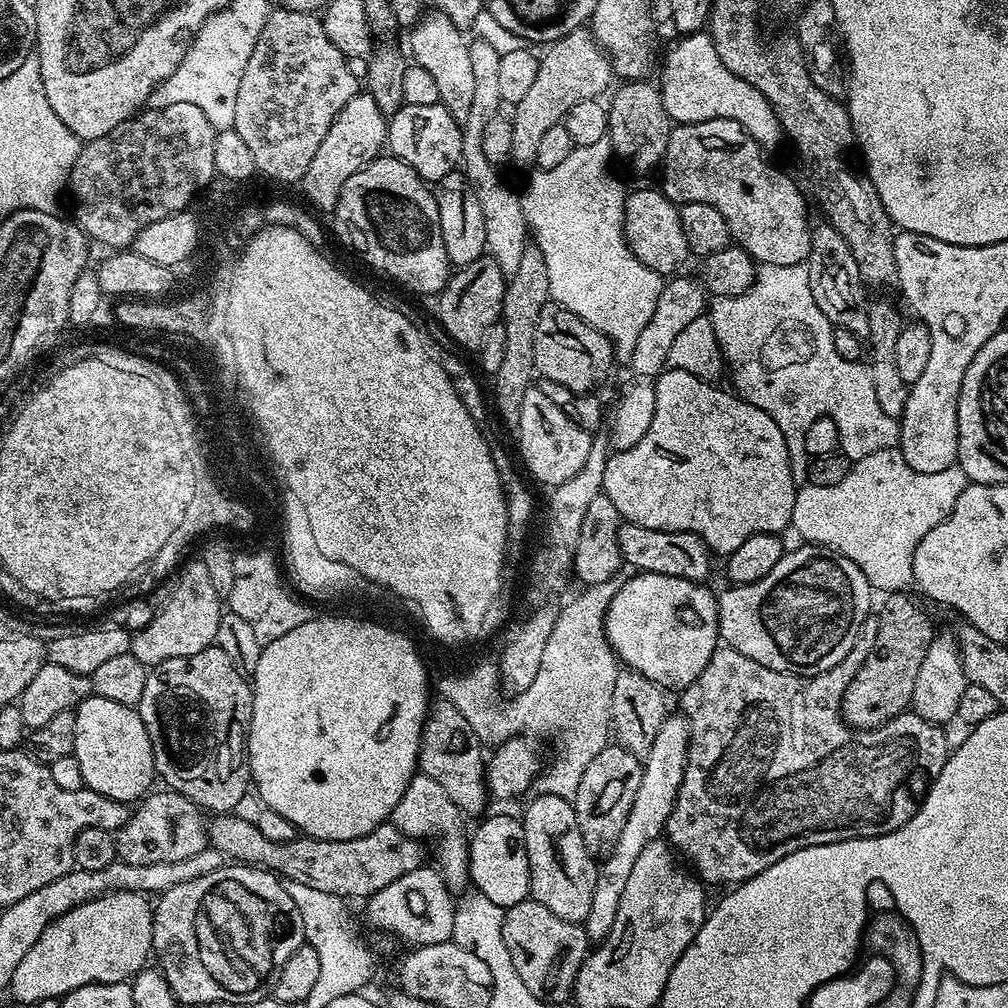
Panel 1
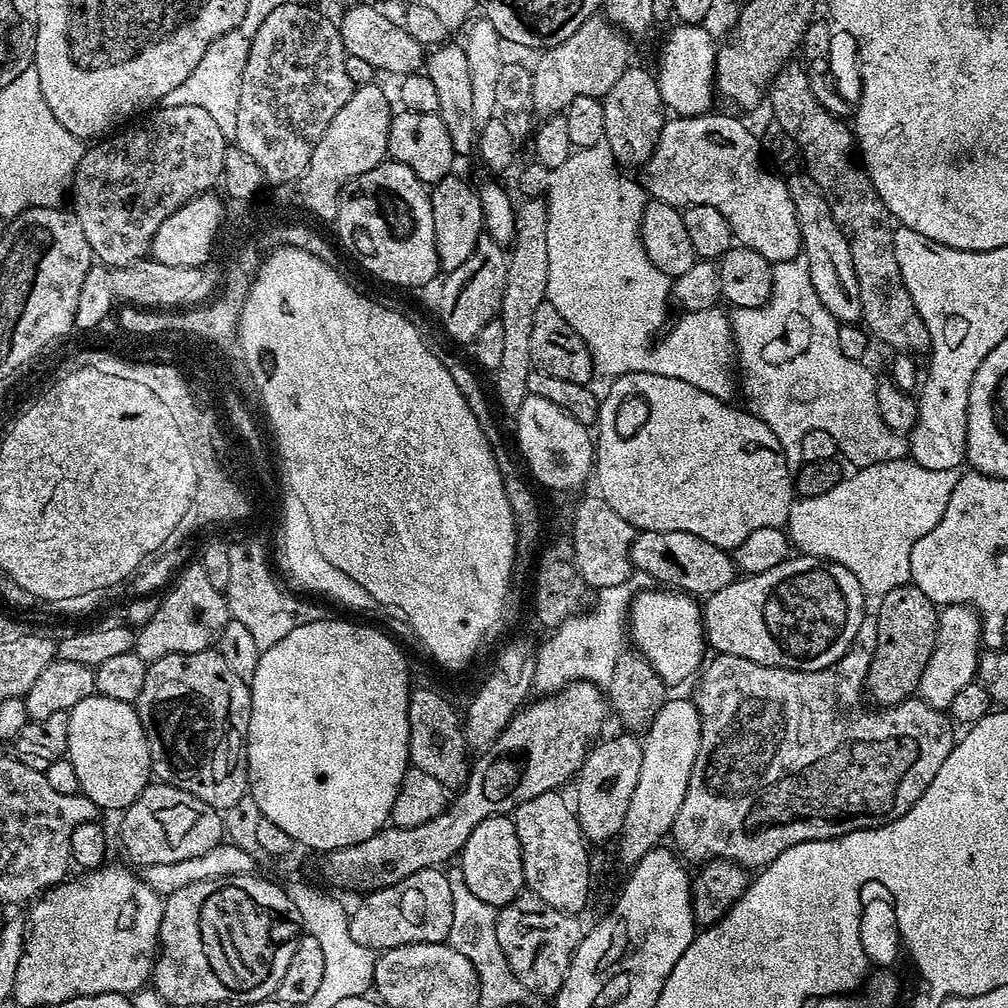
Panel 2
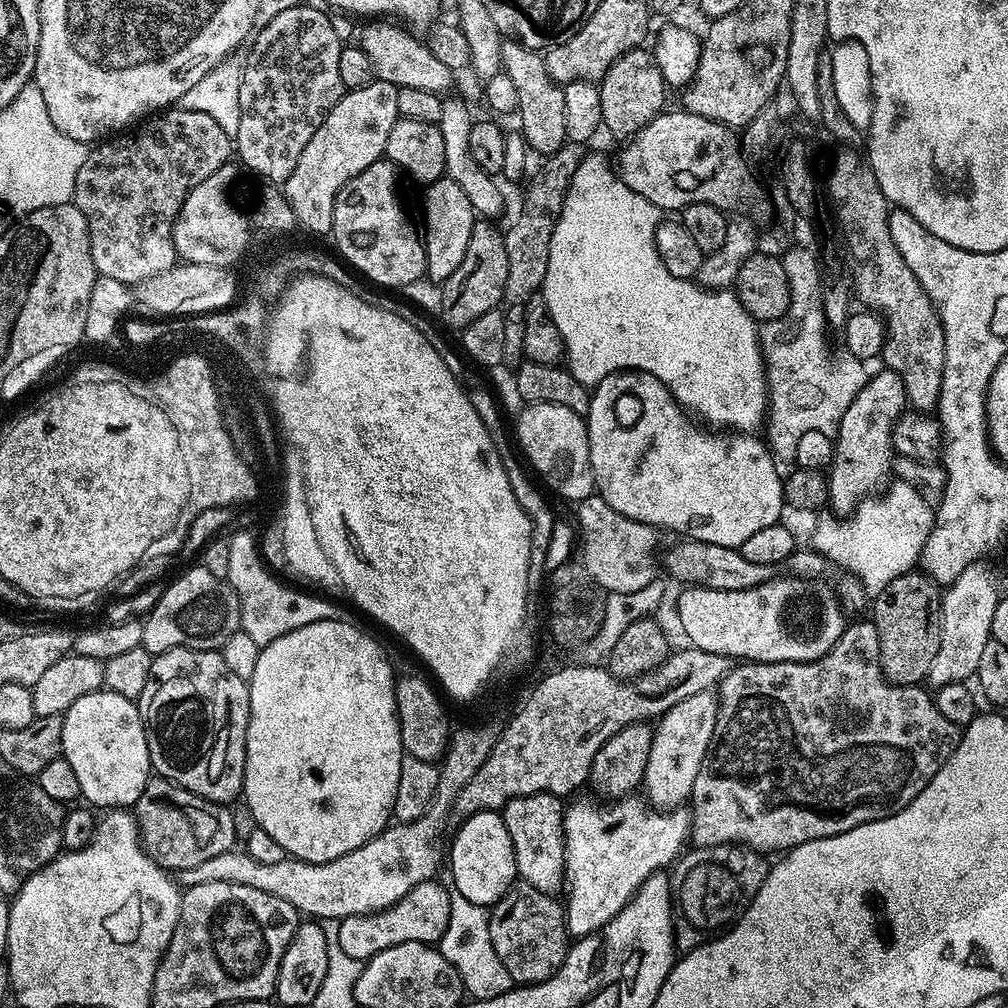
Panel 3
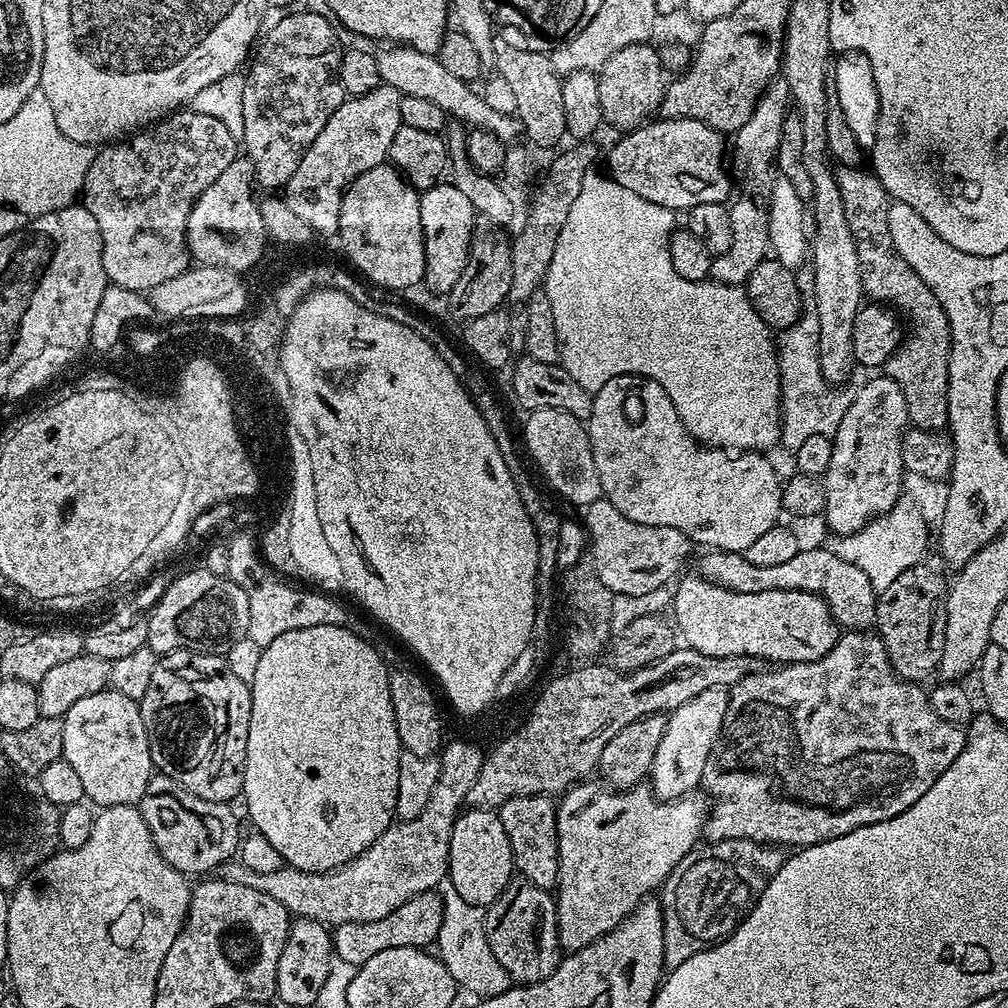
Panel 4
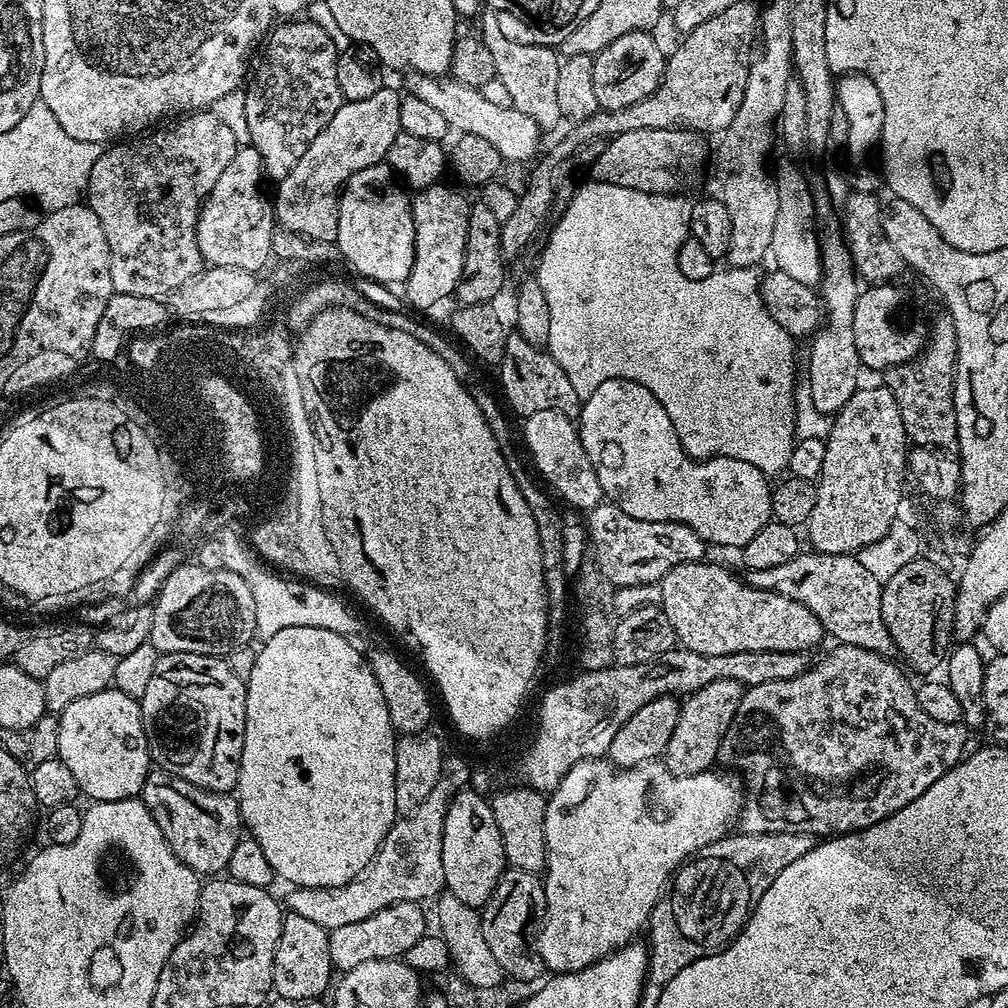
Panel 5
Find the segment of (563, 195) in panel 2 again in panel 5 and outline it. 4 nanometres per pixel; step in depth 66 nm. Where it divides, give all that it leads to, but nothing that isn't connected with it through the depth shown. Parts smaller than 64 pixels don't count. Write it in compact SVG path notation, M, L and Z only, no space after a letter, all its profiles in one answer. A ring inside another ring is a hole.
M589 179L587 183L571 193L571 199L564 208L565 212L561 214L560 221L553 226L544 246L544 253L540 256L535 280L542 294L546 294L546 306L550 306L550 338L546 345L547 351L570 378L575 393L586 398L594 394L594 390L607 380L633 380L646 390L650 390L650 394L654 394L658 402L662 402L678 434L678 442L684 447L685 454L693 460L699 462L710 460L714 456L725 456L750 462L750 466L758 466L758 470L762 470L769 478L775 477L775 472L783 473L787 469L792 447L798 439L795 401L797 341L786 330L782 330L782 326L778 326L774 318L770 318L770 310L766 310L760 293L761 273L755 267L728 266L724 268L725 272L717 271L705 280L686 278L686 274L678 270L678 250L682 250L690 236L682 236L682 232L662 232L666 230L660 228L664 224L664 220L660 220L660 216L664 216L664 196L630 190L626 186L614 186L594 179Z

